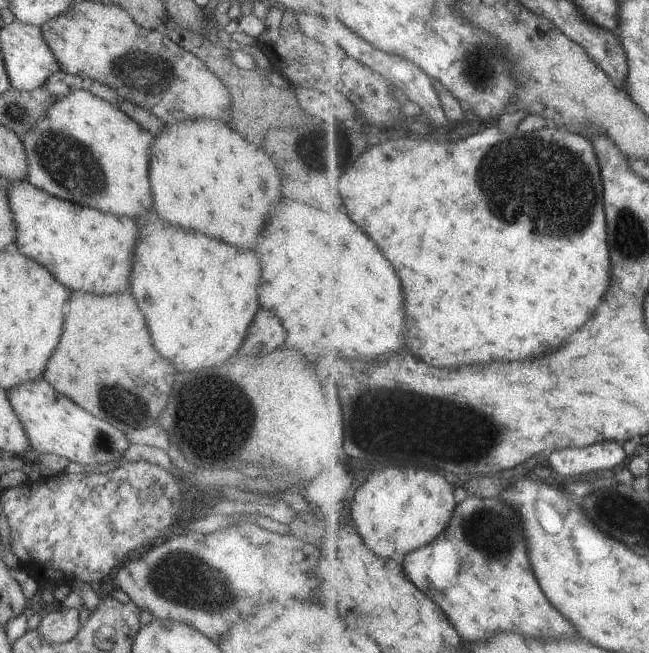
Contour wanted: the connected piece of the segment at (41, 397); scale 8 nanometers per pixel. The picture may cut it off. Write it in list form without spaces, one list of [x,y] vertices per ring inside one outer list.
[[[46,379],[31,380],[17,384],[15,387],[5,390],[7,392],[12,410],[16,413],[23,424],[26,436],[34,450],[39,453],[50,453],[63,456],[72,462],[81,462],[83,464],[106,464],[119,458],[128,450],[130,441],[127,436],[105,420],[100,420],[86,412],[80,405],[72,402],[67,396],[60,394]]]

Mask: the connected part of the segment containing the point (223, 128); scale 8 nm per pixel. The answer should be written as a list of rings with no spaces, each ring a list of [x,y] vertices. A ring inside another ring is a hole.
[[[218,119],[176,122],[161,132],[149,152],[149,182],[160,218],[254,250],[270,206],[280,198],[278,168],[263,145],[248,142]]]

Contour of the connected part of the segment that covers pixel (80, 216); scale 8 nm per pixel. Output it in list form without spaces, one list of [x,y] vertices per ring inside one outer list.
[[[26,179],[10,181],[4,192],[15,220],[15,245],[22,254],[46,266],[72,290],[94,294],[118,294],[130,290],[132,248],[138,240],[139,228],[134,217],[106,214],[52,196]]]

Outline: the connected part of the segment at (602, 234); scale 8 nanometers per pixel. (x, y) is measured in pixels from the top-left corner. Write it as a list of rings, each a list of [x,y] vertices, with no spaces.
[[[487,124],[488,130],[476,134],[476,136],[469,136],[465,140],[452,141],[449,143],[438,142],[438,140],[418,140],[414,138],[402,138],[396,140],[388,140],[382,142],[380,146],[375,145],[372,150],[368,150],[340,180],[340,190],[344,192],[344,200],[348,206],[348,212],[352,216],[352,220],[356,220],[356,224],[360,224],[378,244],[380,248],[384,248],[386,256],[396,264],[396,270],[400,272],[400,278],[404,280],[404,292],[408,292],[408,344],[412,346],[412,350],[416,352],[418,358],[426,360],[428,364],[436,364],[436,366],[458,366],[458,364],[488,364],[488,362],[512,362],[512,360],[528,360],[528,358],[538,358],[550,352],[556,352],[560,346],[568,344],[572,340],[572,336],[586,324],[586,308],[588,306],[600,306],[604,302],[604,296],[610,288],[612,282],[612,252],[610,252],[610,236],[608,236],[608,217],[607,217],[607,202],[605,199],[605,182],[603,179],[603,168],[597,153],[595,142],[590,140],[584,134],[573,132],[566,132],[560,128],[543,128],[537,131],[532,131],[528,136],[520,136],[520,134],[508,134],[504,130],[500,130],[498,126],[490,128]]]

